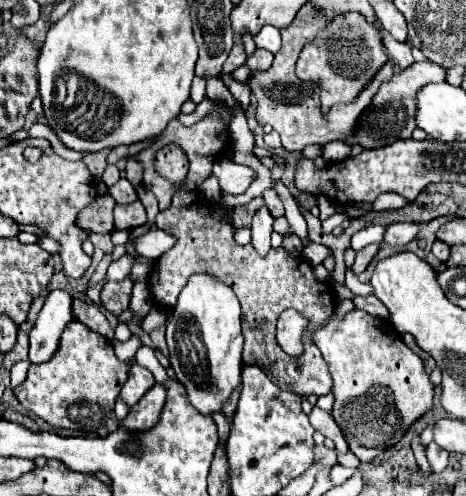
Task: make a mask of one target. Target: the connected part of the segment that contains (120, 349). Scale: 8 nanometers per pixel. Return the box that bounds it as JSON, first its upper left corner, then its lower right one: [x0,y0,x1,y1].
[113,334,141,362]

